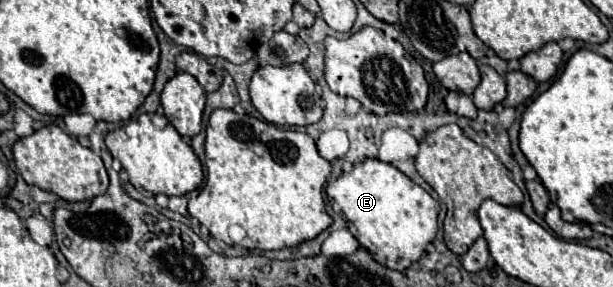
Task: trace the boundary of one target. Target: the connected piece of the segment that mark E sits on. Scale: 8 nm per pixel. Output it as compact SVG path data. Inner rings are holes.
M378 159L356 163L350 173L342 173L336 181L328 183L326 195L332 209L346 219L350 233L354 233L360 245L388 269L408 269L436 237L438 201L390 163Z

